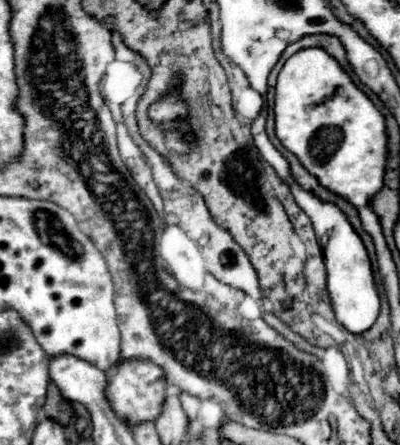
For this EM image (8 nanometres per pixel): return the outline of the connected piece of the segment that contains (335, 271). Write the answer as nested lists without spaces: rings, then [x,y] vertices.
[[[255,120],[253,126],[251,126],[251,134],[253,134],[253,144],[257,146],[257,150],[263,156],[263,160],[275,168],[277,176],[289,186],[297,206],[313,222],[315,236],[321,246],[321,250],[323,250],[323,262],[325,262],[325,270],[327,270],[329,300],[331,300],[331,308],[333,308],[333,314],[335,314],[337,322],[343,324],[345,330],[349,330],[351,334],[367,332],[375,324],[381,304],[379,304],[379,294],[377,294],[375,282],[373,282],[371,262],[369,262],[369,256],[367,256],[367,250],[365,250],[361,238],[357,236],[357,232],[349,224],[347,216],[339,210],[338,206],[325,204],[319,198],[315,198],[311,192],[305,192],[305,190],[299,188],[299,184],[289,174],[289,162],[269,142],[269,138],[265,134],[265,120]]]

